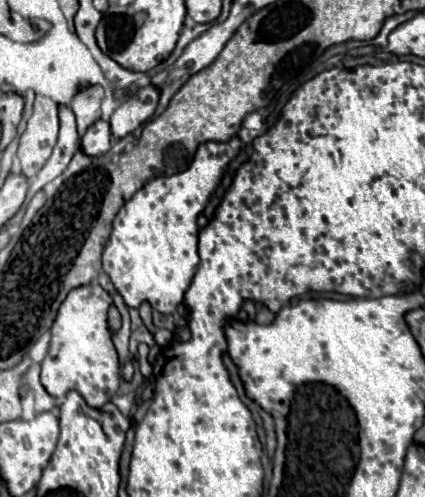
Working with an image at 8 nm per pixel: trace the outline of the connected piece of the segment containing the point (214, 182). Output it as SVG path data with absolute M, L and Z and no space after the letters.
M238 138L224 144L200 144L188 170L152 178L120 208L102 254L102 266L126 306L138 308L142 302L150 302L150 306L162 314L174 314L178 304L182 304L184 292L200 262L196 218L216 190L224 168L238 154L238 148Z

